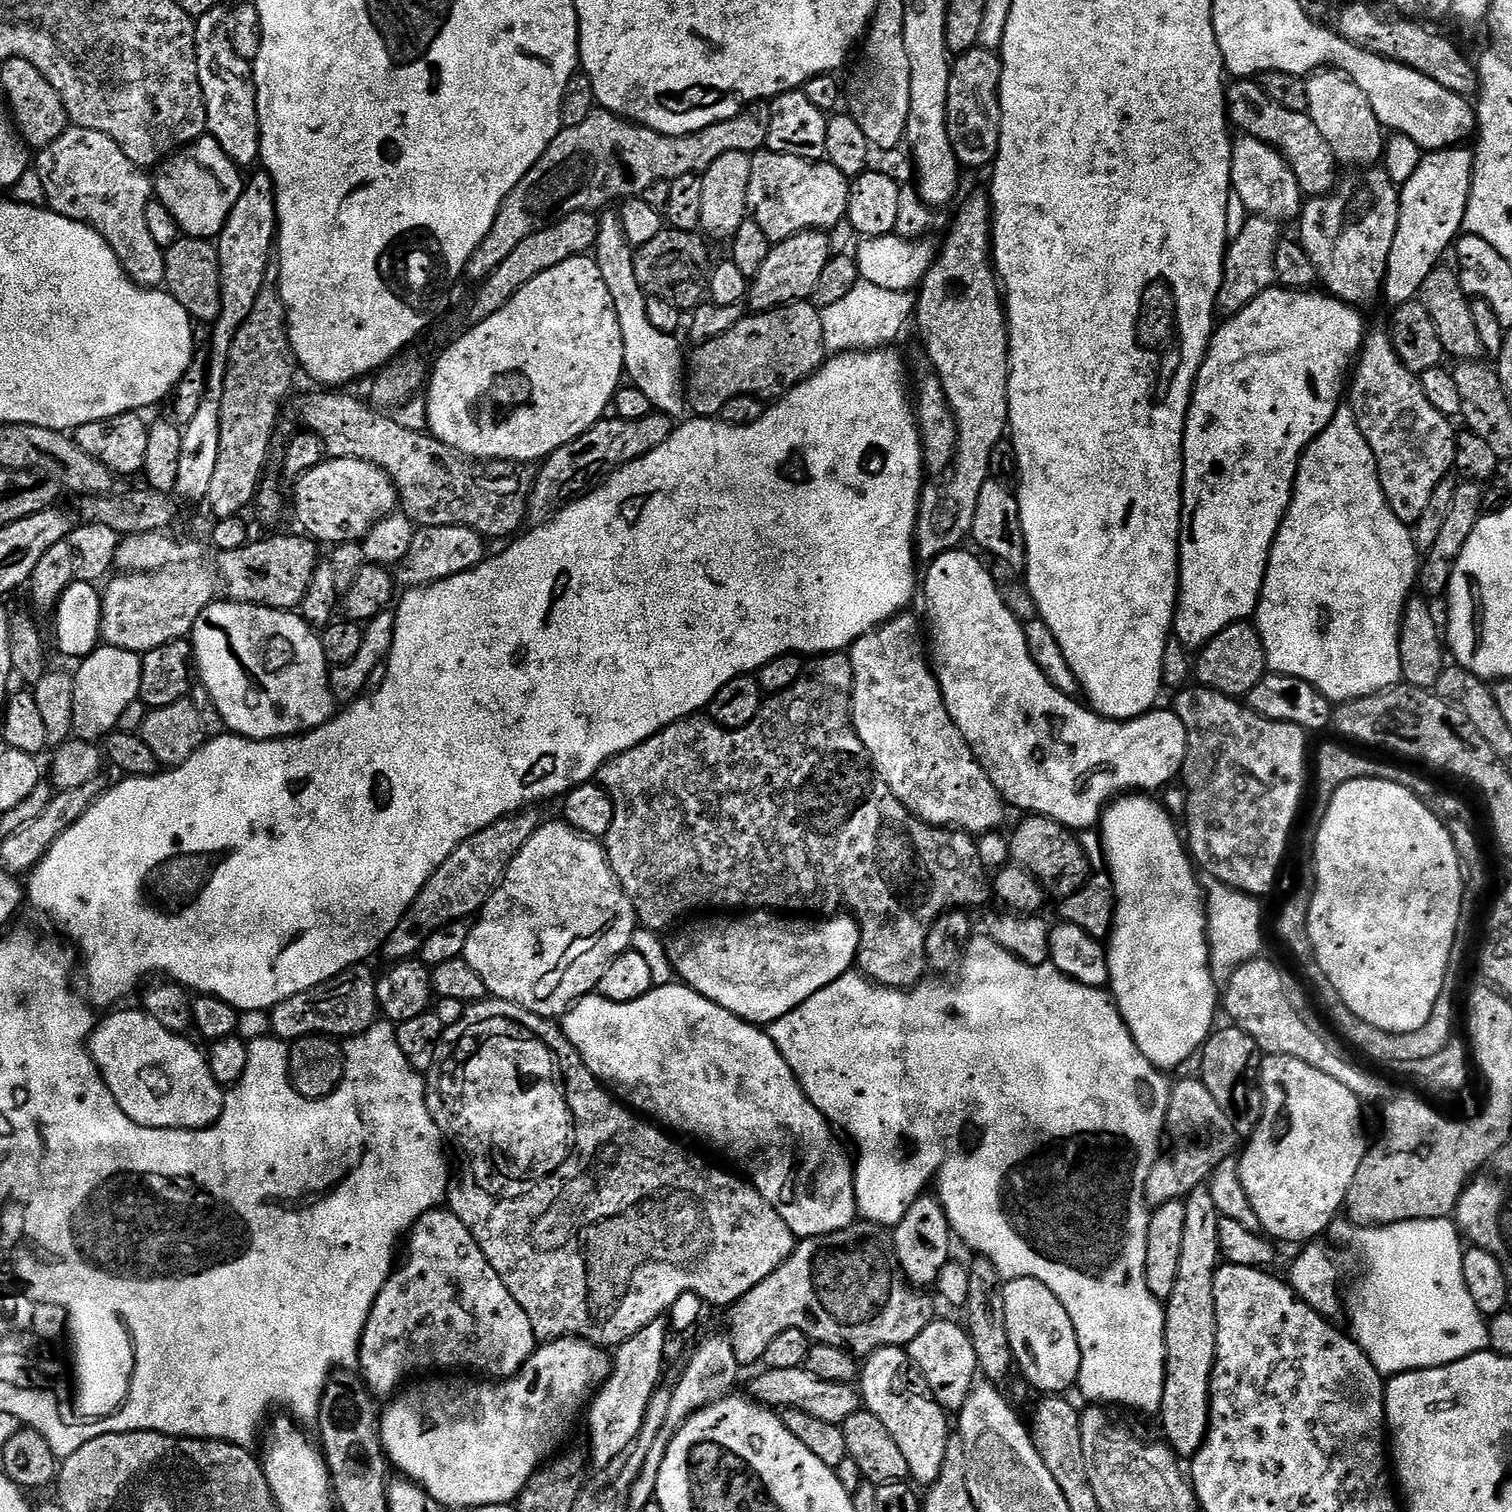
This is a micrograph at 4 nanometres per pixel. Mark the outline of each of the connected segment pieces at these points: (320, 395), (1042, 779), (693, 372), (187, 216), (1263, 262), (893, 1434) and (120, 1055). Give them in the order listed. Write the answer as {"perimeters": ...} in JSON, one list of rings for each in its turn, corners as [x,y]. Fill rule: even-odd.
{"perimeters":[[[[336,390],[316,391],[320,392],[308,392],[296,401],[291,401],[293,414],[304,423],[301,425],[324,444],[324,451],[331,459],[368,460],[387,472],[396,487],[399,507],[416,526],[466,526],[489,541],[500,540],[503,536],[515,537],[525,527],[528,499],[532,493],[532,484],[536,481],[536,472],[528,469],[531,467],[527,463],[511,460],[482,461],[461,456],[431,434],[398,426],[391,415],[377,410],[371,403],[363,404],[356,396],[339,396]]],[[[953,550],[931,560],[927,565],[928,573],[925,576],[923,573],[922,576],[922,600],[924,596],[924,604],[928,607],[926,624],[930,629],[931,639],[932,636],[936,639],[936,652],[940,655],[938,679],[946,702],[946,710],[950,714],[954,726],[958,726],[962,738],[966,738],[970,750],[976,755],[976,761],[986,770],[990,782],[994,782],[1005,805],[1012,807],[1013,804],[1014,807],[1021,808],[1021,813],[1045,816],[1073,830],[1088,830],[1099,825],[1104,809],[1121,794],[1127,793],[1129,790],[1143,790],[1145,793],[1152,794],[1155,793],[1155,788],[1167,789],[1171,785],[1168,783],[1175,776],[1177,779],[1184,771],[1184,759],[1188,753],[1188,731],[1183,722],[1175,718],[1169,718],[1169,720],[1149,719],[1147,721],[1149,724],[1145,726],[1144,732],[1140,732],[1140,726],[1142,726],[1140,720],[1108,720],[1105,716],[1099,716],[1092,711],[1091,707],[1085,706],[1079,699],[1062,694],[1062,690],[1058,690],[1052,685],[1046,678],[1046,674],[1042,674],[1042,670],[1038,670],[1038,666],[1026,646],[1024,625],[1014,618],[1014,614],[1010,614],[1010,610],[1006,610],[1006,602],[1002,602],[1002,594],[998,594],[998,586],[994,582],[991,571],[986,564],[984,568],[983,562],[979,560],[979,558],[981,559],[979,555],[971,556],[970,553],[964,551]]],[[[811,302],[784,304],[780,308],[771,308],[768,312],[747,314],[726,330],[724,334],[711,337],[704,343],[697,343],[686,360],[687,407],[700,418],[719,417],[722,406],[730,398],[739,396],[758,396],[765,402],[775,401],[785,396],[795,384],[813,376],[826,359],[826,349],[822,338],[821,309]]],[[[199,136],[192,144],[168,157],[155,169],[154,196],[174,214],[181,233],[184,236],[216,238],[228,221],[234,202],[242,194],[246,180],[239,164],[218,146],[213,136]]],[[[1249,215],[1237,236],[1231,237],[1224,254],[1224,277],[1216,299],[1217,309],[1225,317],[1236,316],[1260,292],[1276,284],[1276,251],[1282,239],[1281,225],[1267,216]]],[[[880,1348],[863,1361],[858,1377],[858,1391],[863,1407],[874,1414],[874,1418],[878,1418],[878,1422],[890,1430],[890,1438],[898,1442],[898,1447],[906,1457],[909,1477],[913,1481],[921,1480],[924,1486],[930,1486],[938,1474],[942,1474],[942,1458],[946,1458],[950,1435],[950,1416],[927,1391],[919,1387],[912,1388],[913,1372],[904,1348]]],[[[116,1012],[99,1021],[93,1028],[87,1043],[88,1051],[92,1054],[92,1061],[98,1066],[110,1094],[122,1106],[128,1118],[138,1122],[138,1126],[147,1128],[208,1128],[215,1124],[224,1114],[225,1089],[210,1074],[208,1057],[200,1052],[187,1039],[187,1035],[166,1030],[159,1022],[154,1022],[147,1012]]]]}

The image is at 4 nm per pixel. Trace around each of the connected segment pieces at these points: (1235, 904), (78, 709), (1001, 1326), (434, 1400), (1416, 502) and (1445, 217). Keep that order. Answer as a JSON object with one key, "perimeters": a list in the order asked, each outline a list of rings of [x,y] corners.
{"perimeters":[[[[1209,883],[1206,888],[1208,913],[1208,947],[1212,954],[1211,969],[1217,981],[1227,981],[1233,968],[1257,959],[1260,952],[1260,908],[1257,897],[1236,892],[1225,884]]],[[[98,646],[79,661],[74,671],[74,722],[75,739],[91,744],[103,741],[120,727],[122,713],[130,702],[140,699],[142,686],[142,659],[137,653],[121,648]]],[[[977,1255],[976,1261],[969,1263],[967,1269],[970,1278],[970,1292],[962,1312],[968,1315],[966,1327],[970,1342],[974,1342],[974,1354],[978,1358],[978,1370],[987,1383],[1004,1386],[1009,1383],[1008,1375],[1014,1372],[1010,1334],[1006,1330],[1006,1302],[1004,1301],[1004,1284],[994,1262],[985,1256]]],[[[561,1336],[559,1340],[544,1342],[532,1353],[532,1357],[525,1362],[514,1375],[507,1377],[503,1382],[488,1382],[483,1384],[480,1380],[424,1380],[421,1384],[409,1383],[403,1390],[397,1391],[395,1395],[383,1405],[380,1417],[380,1445],[384,1448],[384,1455],[391,1467],[396,1468],[401,1477],[412,1480],[424,1488],[445,1509],[472,1508],[479,1510],[482,1506],[494,1506],[495,1504],[511,1505],[519,1497],[521,1489],[524,1488],[537,1468],[541,1467],[557,1451],[556,1447],[568,1436],[576,1415],[589,1403],[594,1389],[603,1384],[610,1371],[610,1356],[603,1347],[594,1345],[589,1340],[582,1340],[574,1336]]],[[[1369,331],[1365,335],[1364,346],[1358,353],[1358,359],[1354,364],[1354,375],[1350,380],[1350,396],[1351,392],[1350,407],[1354,410],[1358,430],[1362,430],[1362,438],[1366,438],[1376,459],[1386,502],[1402,523],[1415,526],[1418,518],[1422,518],[1426,506],[1430,506],[1430,498],[1434,498],[1434,490],[1438,490],[1438,482],[1449,479],[1450,473],[1456,467],[1454,450],[1457,429],[1452,429],[1453,421],[1449,417],[1434,410],[1434,406],[1430,406],[1430,398],[1422,394],[1417,373],[1406,370],[1406,366],[1394,350],[1391,335],[1387,331]]],[[[1464,146],[1451,148],[1437,148],[1421,155],[1418,170],[1400,188],[1400,217],[1398,230],[1394,234],[1394,246],[1390,246],[1388,259],[1388,275],[1384,277],[1382,289],[1383,299],[1388,299],[1392,306],[1408,304],[1417,299],[1422,290],[1422,282],[1430,278],[1430,274],[1441,263],[1444,251],[1451,249],[1461,235],[1464,227],[1464,215],[1470,198],[1472,185],[1472,158],[1473,153],[1468,152]]]]}

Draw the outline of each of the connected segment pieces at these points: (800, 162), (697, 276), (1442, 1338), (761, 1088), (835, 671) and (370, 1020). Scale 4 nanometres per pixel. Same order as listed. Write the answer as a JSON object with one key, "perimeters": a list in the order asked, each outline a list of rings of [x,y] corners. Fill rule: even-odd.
{"perimeters":[[[[761,150],[752,156],[750,166],[750,190],[748,191],[750,219],[758,222],[758,226],[762,226],[762,234],[766,234],[766,238],[773,244],[811,228],[832,230],[839,220],[841,223],[847,217],[849,183],[849,177],[844,176],[842,170],[838,170],[833,164]]],[[[668,228],[666,234],[639,245],[635,249],[634,271],[638,285],[647,297],[666,298],[682,310],[699,307],[706,296],[710,263],[705,237],[696,232],[683,232],[677,228]],[[701,236],[701,237],[700,237]]],[[[1451,1219],[1443,1220],[1407,1220],[1397,1224],[1381,1224],[1379,1226],[1364,1226],[1352,1236],[1352,1244],[1364,1251],[1364,1277],[1356,1284],[1356,1293],[1346,1300],[1346,1312],[1352,1319],[1351,1335],[1378,1371],[1388,1378],[1395,1378],[1402,1372],[1419,1372],[1422,1368],[1443,1368],[1445,1364],[1453,1364],[1467,1356],[1473,1356],[1476,1352],[1485,1351],[1488,1348],[1488,1326],[1485,1317],[1478,1310],[1474,1298],[1464,1281],[1464,1254],[1465,1245],[1462,1243],[1461,1233]]],[[[675,983],[664,984],[661,988],[660,985],[653,987],[652,991],[647,992],[642,998],[621,1004],[610,1002],[605,996],[599,994],[581,996],[562,1017],[562,1027],[566,1038],[572,1043],[574,1050],[578,1050],[578,1054],[584,1059],[584,1063],[588,1065],[590,1071],[596,1075],[597,1080],[611,1089],[629,1109],[659,1122],[665,1129],[671,1130],[673,1133],[681,1132],[682,1135],[689,1136],[690,1139],[697,1140],[700,1144],[705,1144],[710,1151],[717,1152],[724,1160],[729,1160],[733,1164],[733,1166],[731,1165],[733,1169],[741,1168],[741,1170],[736,1170],[747,1177],[752,1187],[762,1194],[762,1198],[766,1198],[766,1202],[770,1202],[770,1206],[774,1206],[774,1210],[778,1210],[782,1222],[786,1222],[786,1226],[790,1226],[790,1230],[797,1238],[825,1236],[855,1224],[858,1213],[856,1211],[856,1181],[853,1161],[850,1156],[848,1160],[847,1154],[840,1149],[833,1125],[828,1123],[826,1117],[814,1106],[814,1102],[810,1102],[810,1098],[802,1090],[794,1070],[790,1070],[786,1058],[782,1058],[778,1046],[774,1046],[767,1031],[763,1027],[749,1024],[748,1021],[730,1014],[730,1010],[710,1002],[710,998],[698,994],[687,984]]],[[[829,652],[827,654],[817,655],[815,658],[807,661],[804,673],[798,678],[798,682],[794,682],[794,686],[790,686],[785,692],[778,692],[769,695],[764,703],[760,705],[760,712],[754,718],[754,722],[750,722],[745,728],[719,728],[710,718],[699,720],[699,715],[693,714],[683,720],[676,720],[670,726],[666,726],[661,732],[656,732],[650,738],[646,738],[646,742],[642,742],[638,746],[634,746],[630,750],[626,750],[622,754],[618,754],[614,758],[610,758],[600,767],[598,773],[598,783],[610,794],[612,805],[614,806],[614,822],[610,822],[610,830],[602,838],[604,850],[608,854],[608,861],[614,870],[614,874],[618,878],[618,882],[622,886],[622,890],[630,898],[632,909],[636,911],[637,921],[641,925],[644,924],[652,932],[664,932],[667,928],[672,928],[679,922],[683,916],[688,916],[691,912],[700,912],[703,908],[728,908],[724,910],[771,910],[777,914],[823,914],[825,917],[834,916],[840,913],[851,914],[856,923],[860,926],[860,949],[856,955],[859,971],[863,972],[869,980],[874,980],[878,984],[884,985],[885,988],[894,988],[897,990],[908,990],[913,986],[919,985],[920,981],[925,979],[926,965],[926,938],[930,934],[930,930],[934,926],[934,922],[946,910],[973,910],[979,904],[984,904],[990,900],[990,880],[986,875],[986,869],[982,858],[978,858],[978,846],[976,840],[967,832],[953,830],[950,828],[935,828],[932,824],[920,820],[914,816],[910,810],[906,810],[906,806],[902,806],[902,802],[898,802],[898,798],[894,798],[894,794],[883,782],[878,782],[878,777],[872,767],[872,760],[868,756],[866,746],[862,746],[862,742],[858,738],[858,734],[852,725],[852,658],[851,655],[844,652]]],[[[367,963],[355,964],[342,974],[278,1002],[270,1010],[271,1035],[278,1040],[295,1042],[304,1036],[330,1036],[351,1038],[361,1036],[364,1031],[378,1020],[376,1003],[377,973],[368,969]]]]}

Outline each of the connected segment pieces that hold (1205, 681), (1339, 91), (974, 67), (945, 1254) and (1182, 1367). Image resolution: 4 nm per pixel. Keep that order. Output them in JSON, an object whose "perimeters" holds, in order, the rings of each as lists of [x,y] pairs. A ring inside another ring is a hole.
{"perimeters":[[[[1251,623],[1232,624],[1199,649],[1194,660],[1194,676],[1205,688],[1212,688],[1233,698],[1244,698],[1269,671],[1262,638]],[[1200,656],[1200,657],[1199,657]],[[1200,679],[1200,680],[1199,680]]],[[[1329,67],[1307,77],[1308,116],[1318,126],[1322,138],[1326,138],[1330,150],[1341,165],[1376,166],[1381,163],[1386,152],[1386,132],[1380,127],[1370,106],[1370,98],[1339,68]]],[[[971,48],[951,61],[950,90],[946,94],[946,122],[950,134],[950,146],[957,160],[965,169],[987,169],[1000,149],[1000,79],[1004,65],[993,49]]],[[[932,1194],[918,1196],[910,1206],[910,1210],[906,1210],[902,1222],[898,1222],[891,1229],[891,1234],[896,1242],[896,1257],[905,1278],[913,1287],[933,1287],[937,1283],[942,1268],[953,1255],[951,1252],[954,1233],[944,1213],[943,1204]]],[[[1194,1191],[1186,1198],[1187,1231],[1183,1234],[1179,1270],[1174,1282],[1174,1294],[1166,1302],[1164,1310],[1164,1389],[1158,1419],[1164,1427],[1163,1439],[1180,1458],[1198,1454],[1208,1436],[1208,1391],[1212,1381],[1212,1367],[1216,1361],[1216,1303],[1214,1302],[1214,1278],[1220,1264],[1218,1242],[1219,1212],[1214,1206],[1213,1194]]]]}

